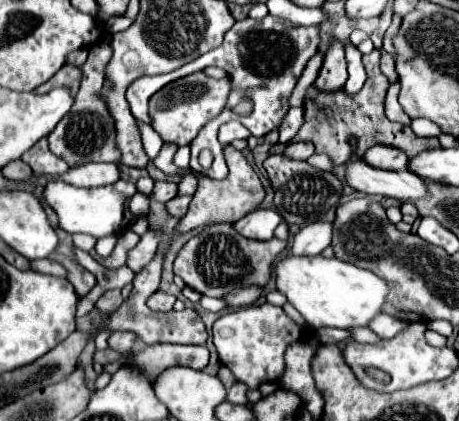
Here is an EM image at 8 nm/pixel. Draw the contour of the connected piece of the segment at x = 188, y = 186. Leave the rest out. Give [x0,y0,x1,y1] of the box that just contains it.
[178,173,196,195]

